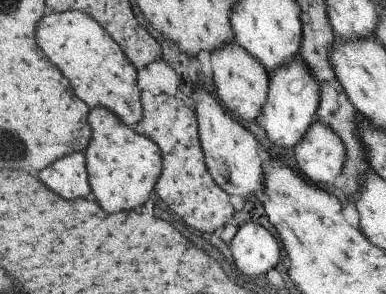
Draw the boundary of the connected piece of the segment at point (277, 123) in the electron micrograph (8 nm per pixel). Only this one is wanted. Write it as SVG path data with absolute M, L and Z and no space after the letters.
M295 57L284 64L278 65L268 76L268 88L265 101L255 121L265 131L269 141L283 147L292 148L306 132L307 126L314 121L320 85L310 72L301 57Z

